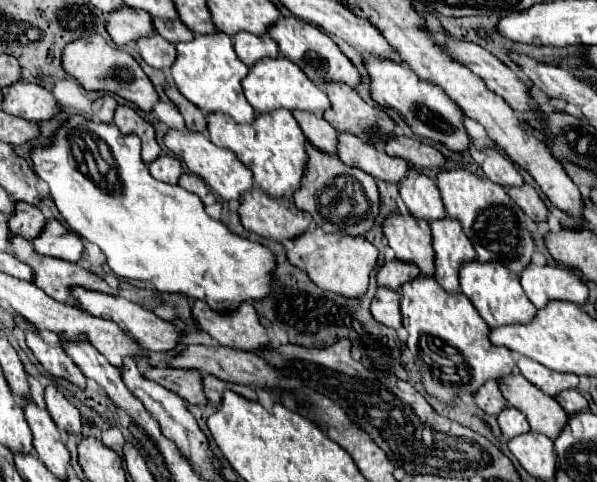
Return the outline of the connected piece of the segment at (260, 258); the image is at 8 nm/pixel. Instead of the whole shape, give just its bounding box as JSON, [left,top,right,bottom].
[32,115,276,313]

